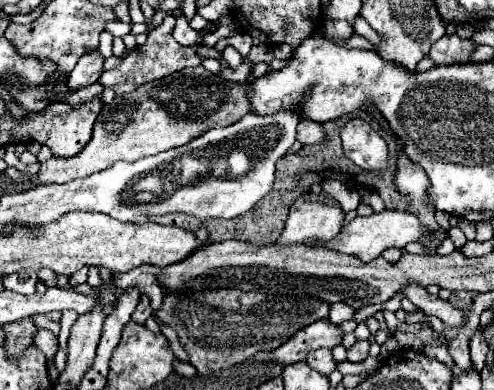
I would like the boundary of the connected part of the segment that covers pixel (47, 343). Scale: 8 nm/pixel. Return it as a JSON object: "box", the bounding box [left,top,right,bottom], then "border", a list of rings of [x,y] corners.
{"box":[34,328,58,362],"border":[[[38,328],[36,338],[34,338],[34,344],[46,354],[48,362],[54,360],[54,356],[56,356],[56,348],[58,348],[58,340],[56,340],[56,336],[54,336],[50,330],[46,330],[46,328]]]}

